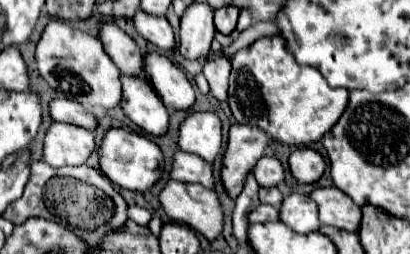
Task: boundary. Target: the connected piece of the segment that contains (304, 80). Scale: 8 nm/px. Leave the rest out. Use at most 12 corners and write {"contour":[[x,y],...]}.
{"contour":[[261,37],[231,59],[237,123],[283,145],[319,141],[347,89]]}

